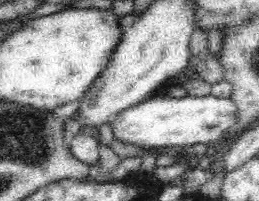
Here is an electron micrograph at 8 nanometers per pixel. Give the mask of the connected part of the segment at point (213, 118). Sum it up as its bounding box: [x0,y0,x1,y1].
[112,96,238,149]

